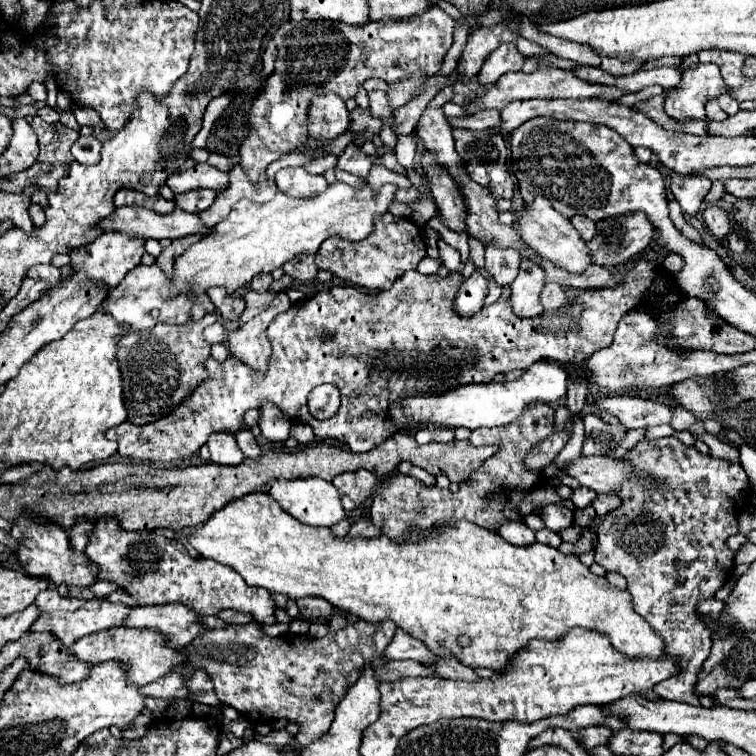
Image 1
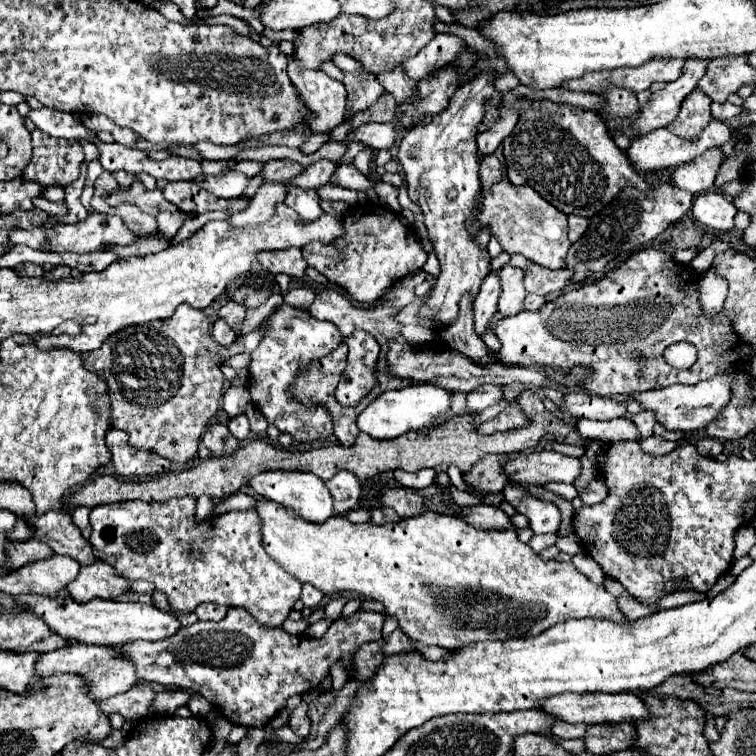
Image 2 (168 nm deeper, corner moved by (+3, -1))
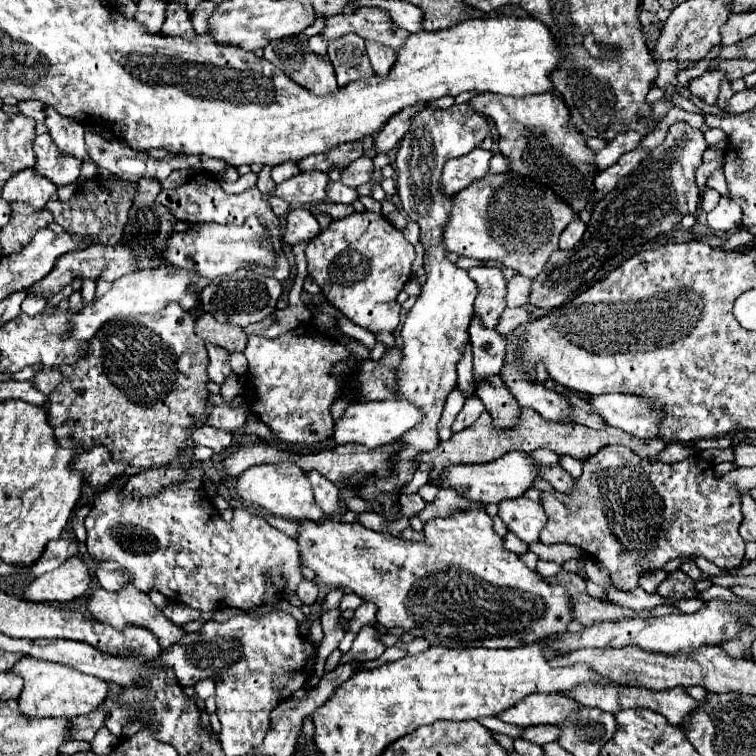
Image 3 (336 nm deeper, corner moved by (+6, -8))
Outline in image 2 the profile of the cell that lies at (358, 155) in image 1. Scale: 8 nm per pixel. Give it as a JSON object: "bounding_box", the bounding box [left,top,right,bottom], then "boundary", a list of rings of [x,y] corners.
{"bounding_box":[331,164,373,192],"boundary":[[[341,164],[341,166],[337,166],[337,170],[331,176],[331,184],[343,186],[343,188],[353,188],[353,190],[363,190],[363,192],[373,188],[373,182],[367,176],[363,176],[355,168],[355,164]]]}

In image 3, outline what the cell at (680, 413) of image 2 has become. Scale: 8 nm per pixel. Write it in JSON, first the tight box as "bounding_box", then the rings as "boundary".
{"bounding_box":[588,393,660,439],"boundary":[[[612,393],[590,397],[588,403],[592,405],[592,413],[610,427],[618,427],[640,439],[652,439],[658,435],[660,413],[650,411],[644,399]]]}

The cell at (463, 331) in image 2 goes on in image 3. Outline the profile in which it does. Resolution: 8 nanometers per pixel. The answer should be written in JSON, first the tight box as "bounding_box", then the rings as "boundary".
{"bounding_box":[476,375,520,431],"boundary":[[[492,375],[492,379],[480,383],[476,395],[482,399],[486,411],[492,415],[492,425],[500,431],[512,429],[520,423],[520,405],[514,395],[504,387],[500,375]]]}

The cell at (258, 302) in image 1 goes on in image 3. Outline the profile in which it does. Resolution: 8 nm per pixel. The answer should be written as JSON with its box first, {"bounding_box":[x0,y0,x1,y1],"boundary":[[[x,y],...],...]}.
{"bounding_box":[196,313,248,351],"boundary":[[[204,313],[196,319],[196,335],[200,339],[204,339],[206,343],[224,347],[228,351],[244,351],[246,341],[248,341],[248,335],[244,333],[242,327],[228,325],[228,323],[218,323],[208,313]]]}

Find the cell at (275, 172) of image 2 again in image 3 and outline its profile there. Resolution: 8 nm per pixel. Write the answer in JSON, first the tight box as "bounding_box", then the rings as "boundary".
{"bounding_box":[298,143,362,171],"boundary":[[[342,143],[338,147],[328,149],[326,153],[320,155],[310,155],[302,161],[298,161],[300,171],[332,171],[332,169],[344,169],[348,167],[354,159],[358,159],[362,155],[362,143]]]}

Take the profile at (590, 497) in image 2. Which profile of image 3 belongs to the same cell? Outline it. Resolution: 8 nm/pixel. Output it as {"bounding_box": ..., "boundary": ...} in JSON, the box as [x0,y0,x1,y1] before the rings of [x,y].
{"bounding_box":[540,465,574,491],"boundary":[[[550,465],[550,467],[540,467],[540,477],[546,479],[554,489],[558,491],[572,491],[572,485],[574,485],[574,479],[570,477],[570,473],[566,473],[562,469],[562,465]]]}

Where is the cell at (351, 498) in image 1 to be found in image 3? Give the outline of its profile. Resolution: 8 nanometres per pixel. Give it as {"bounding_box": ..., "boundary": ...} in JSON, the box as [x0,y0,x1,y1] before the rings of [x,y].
{"bounding_box":[306,471,340,515],"boundary":[[[310,471],[306,473],[306,477],[312,483],[312,493],[314,493],[314,501],[318,503],[318,507],[326,513],[332,515],[338,511],[340,507],[340,491],[336,489],[336,485],[328,479],[324,479],[318,471]]]}

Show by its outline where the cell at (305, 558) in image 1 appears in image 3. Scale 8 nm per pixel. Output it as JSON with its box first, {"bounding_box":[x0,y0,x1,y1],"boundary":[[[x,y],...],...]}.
{"bounding_box":[298,507,572,649],"boundary":[[[472,507],[468,511],[456,511],[456,513],[464,513],[464,515],[448,515],[448,517],[436,517],[424,523],[426,533],[424,533],[424,541],[422,543],[410,543],[410,541],[402,541],[402,539],[394,539],[388,533],[378,533],[372,529],[366,529],[364,525],[356,523],[342,523],[342,521],[334,521],[334,519],[324,519],[324,521],[298,521],[298,547],[300,547],[300,559],[302,565],[310,567],[316,571],[316,583],[326,583],[332,587],[344,587],[354,591],[356,595],[360,595],[366,601],[372,601],[374,605],[378,605],[378,621],[384,629],[420,629],[424,633],[424,637],[434,643],[434,645],[444,645],[444,647],[490,647],[490,649],[510,649],[510,647],[520,647],[526,643],[534,643],[538,639],[544,639],[548,635],[554,633],[564,633],[566,631],[566,623],[572,621],[572,609],[570,609],[570,599],[568,593],[564,591],[564,587],[558,585],[548,585],[546,581],[542,581],[542,577],[534,571],[530,571],[516,553],[510,553],[508,549],[504,549],[502,545],[502,537],[494,533],[492,529],[492,519],[486,515],[484,507]]]}

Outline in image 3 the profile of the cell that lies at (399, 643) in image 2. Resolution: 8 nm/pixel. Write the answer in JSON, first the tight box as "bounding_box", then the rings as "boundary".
{"bounding_box":[340,627,384,663],"boundary":[[[362,627],[358,637],[352,643],[352,649],[342,655],[340,663],[352,663],[354,661],[366,661],[366,659],[378,659],[384,653],[384,647],[380,645],[380,641],[376,641],[378,629],[374,627]]]}

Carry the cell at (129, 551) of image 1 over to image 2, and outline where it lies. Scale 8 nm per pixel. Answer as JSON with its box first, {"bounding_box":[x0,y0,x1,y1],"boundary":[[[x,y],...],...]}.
{"bounding_box":[91,498,301,628],"boundary":[[[175,498],[175,500],[169,500],[165,502],[167,504],[167,516],[165,516],[165,508],[163,508],[163,502],[141,502],[141,500],[135,500],[135,502],[119,502],[119,504],[103,504],[103,506],[95,506],[91,510],[91,526],[93,526],[93,532],[91,532],[91,546],[93,546],[93,552],[99,560],[111,564],[119,576],[127,578],[127,580],[147,580],[147,582],[153,582],[157,586],[157,590],[161,590],[165,596],[167,596],[167,602],[171,606],[171,610],[175,614],[191,614],[199,604],[203,602],[217,602],[217,604],[223,604],[223,606],[237,606],[237,608],[245,608],[251,612],[251,616],[263,624],[263,626],[269,626],[269,628],[277,628],[281,626],[293,604],[299,600],[299,592],[301,592],[301,584],[291,580],[291,576],[287,576],[287,572],[283,568],[279,568],[279,564],[273,564],[273,560],[263,552],[263,544],[259,544],[259,520],[255,520],[255,514],[251,510],[245,510],[245,512],[227,512],[223,516],[217,516],[217,518],[207,518],[203,520],[201,524],[195,522],[195,500],[191,498]]]}

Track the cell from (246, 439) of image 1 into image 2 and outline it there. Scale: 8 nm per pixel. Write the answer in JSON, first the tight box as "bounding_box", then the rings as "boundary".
{"bounding_box":[229,414,249,440],"boundary":[[[245,414],[241,416],[235,416],[231,422],[229,422],[229,430],[231,434],[237,438],[237,440],[245,440],[247,434],[249,434],[249,420]]]}

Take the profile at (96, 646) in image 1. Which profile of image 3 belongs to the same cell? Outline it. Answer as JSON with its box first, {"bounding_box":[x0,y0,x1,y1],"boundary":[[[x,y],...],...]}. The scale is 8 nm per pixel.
{"bounding_box":[10,657,108,719],"boundary":[[[22,657],[20,661],[14,663],[10,669],[12,673],[20,675],[24,681],[22,693],[18,697],[18,705],[22,715],[28,719],[44,719],[44,717],[76,717],[76,715],[86,715],[94,711],[108,695],[108,685],[106,681],[84,675],[78,671],[72,671],[72,667],[60,667],[56,663],[44,663],[38,659],[28,659]]]}

